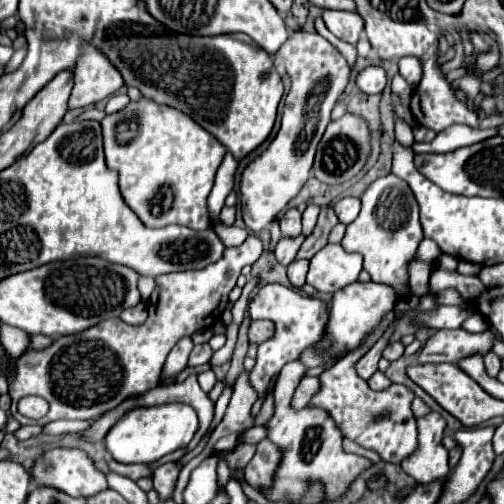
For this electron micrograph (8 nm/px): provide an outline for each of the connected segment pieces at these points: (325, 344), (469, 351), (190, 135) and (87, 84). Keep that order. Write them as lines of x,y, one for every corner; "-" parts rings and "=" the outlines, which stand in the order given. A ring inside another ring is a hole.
356,281
356,283
350,283
348,287
336,291
334,299
332,299
332,305
330,305
330,321
328,321
328,327
326,327
326,337
320,343
322,353
318,353
316,349
308,349
300,357
300,361
306,363
310,369
314,369
314,367
320,367
320,365
328,363
334,355
338,355
342,351
350,353
352,349
356,349
366,339
366,335
372,329
378,327
384,313
394,309
396,301
398,301
398,295
392,287
380,285
380,283
374,283
374,281
368,281
368,283
=
464,329
436,331
418,355
418,363
458,363
472,355
486,355
496,341
494,331
468,333
=
148,97
130,101
122,111
106,115
100,125
106,165
118,169
122,197
146,227
166,227
172,223
194,231
210,227
206,199
214,185
216,169
226,155
226,147
214,135
206,133
192,117
-
158,197
162,213
154,215
152,201
=
86,45
78,55
78,61
72,67
74,71
74,89
68,101
70,109
90,107
96,101
101,101
116,93
124,81
118,69
114,69
112,61
92,45

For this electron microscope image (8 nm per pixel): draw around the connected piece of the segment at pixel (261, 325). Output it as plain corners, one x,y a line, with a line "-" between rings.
252,321
250,329
248,329
248,339
250,339
250,343
260,345
262,341
272,337
272,331
274,331
274,323
270,323
270,321

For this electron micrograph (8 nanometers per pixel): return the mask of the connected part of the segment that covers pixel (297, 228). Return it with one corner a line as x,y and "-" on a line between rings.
288,209
282,217
280,217
280,229
284,237
296,237
302,233
302,225
300,225
300,211
298,209

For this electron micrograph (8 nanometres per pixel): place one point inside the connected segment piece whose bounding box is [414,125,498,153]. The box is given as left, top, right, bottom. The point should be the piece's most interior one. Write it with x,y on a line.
456,136

